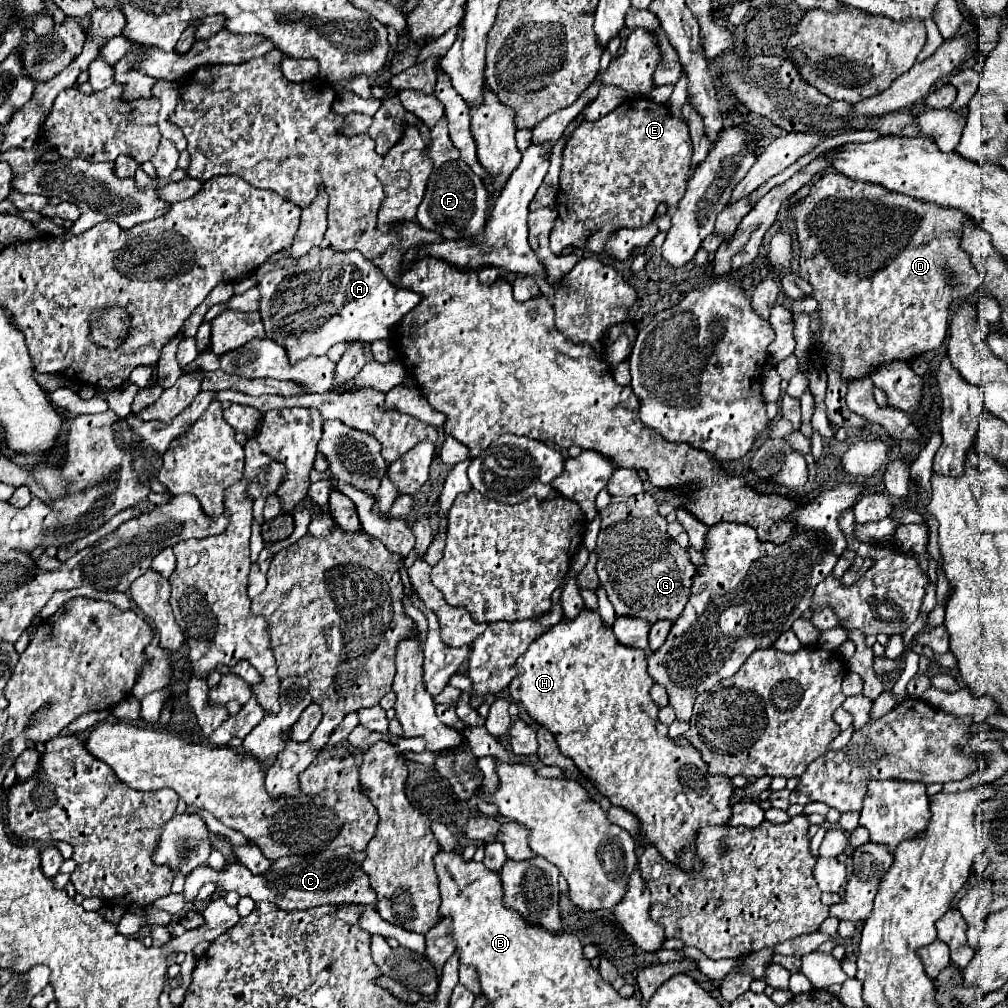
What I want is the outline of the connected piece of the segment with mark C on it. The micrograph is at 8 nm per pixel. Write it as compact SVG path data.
M339 847L331 853L331 857L319 855L289 855L281 857L271 863L271 869L265 875L253 875L247 867L239 863L227 865L223 871L213 871L211 867L197 867L191 875L185 877L185 901L193 901L197 891L213 881L223 891L237 891L241 897L251 897L255 903L259 901L271 901L277 903L283 911L293 909L311 909L319 905L343 905L343 903L365 903L377 909L377 895L369 885L369 877L361 869L361 863L365 859L365 853L353 851L351 847Z

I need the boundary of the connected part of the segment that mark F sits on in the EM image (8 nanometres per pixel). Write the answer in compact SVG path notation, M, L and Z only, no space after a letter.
M443 117L431 129L431 143L429 143L429 157L433 159L433 171L427 183L427 191L423 203L417 209L417 225L443 235L445 239L461 239L461 237L475 237L485 225L485 211L489 207L487 189L483 181L461 161L459 151L453 147L449 133L447 133L447 119Z

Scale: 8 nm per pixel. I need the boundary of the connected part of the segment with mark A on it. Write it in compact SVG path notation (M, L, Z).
M321 243L311 249L299 261L293 261L287 269L277 269L265 273L257 285L261 291L261 317L267 331L267 337L283 345L289 353L289 361L297 363L309 355L325 355L335 343L343 341L377 341L387 339L389 331L421 301L421 295L415 291L403 289L391 283L379 267L365 259L359 251L331 251L329 243Z

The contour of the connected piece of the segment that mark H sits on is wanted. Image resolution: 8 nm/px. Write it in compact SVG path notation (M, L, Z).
M583 609L577 619L573 619L573 621L565 621L565 619L563 619L559 625L551 627L547 633L543 633L539 639L535 639L535 641L529 645L529 649L525 651L525 655L517 659L517 669L521 671L521 675L519 675L517 679L513 679L513 683L509 685L509 695L513 697L513 701L521 703L521 707L525 709L525 713L527 713L535 723L547 727L547 729L555 735L561 753L567 755L567 757L571 757L571 759L575 761L577 769L579 769L587 779L591 779L591 781L597 785L597 791L599 791L603 797L607 797L607 799L611 801L611 805L623 807L623 809L631 811L631 813L639 819L641 831L639 831L637 845L643 847L643 849L649 847L649 845L653 845L653 847L657 847L657 851L659 851L665 859L669 859L671 863L681 865L681 869L687 871L689 875L697 875L697 873L701 871L701 867L703 867L703 861L697 859L697 855L695 855L695 847L697 847L695 835L697 835L697 831L699 831L701 827L707 827L707 825L729 825L729 819L731 819L731 815L733 815L733 813L731 813L731 801L729 801L729 799L731 799L731 795L733 795L733 791L735 791L735 785L731 783L731 779L725 779L723 775L709 775L709 773L707 773L707 767L705 767L705 763L703 763L703 759L701 759L701 755L699 755L699 751L697 751L693 745L689 745L683 737L671 739L671 737L667 735L667 729L669 729L669 727L659 721L659 717L657 717L659 707L657 707L657 705L651 701L651 697L649 697L649 689L653 687L653 679L651 679L651 675L647 673L645 651L639 651L639 649L625 647L625 645L617 643L611 627L605 627L605 625L603 625L599 613L593 613L593 611L589 611L589 609Z

